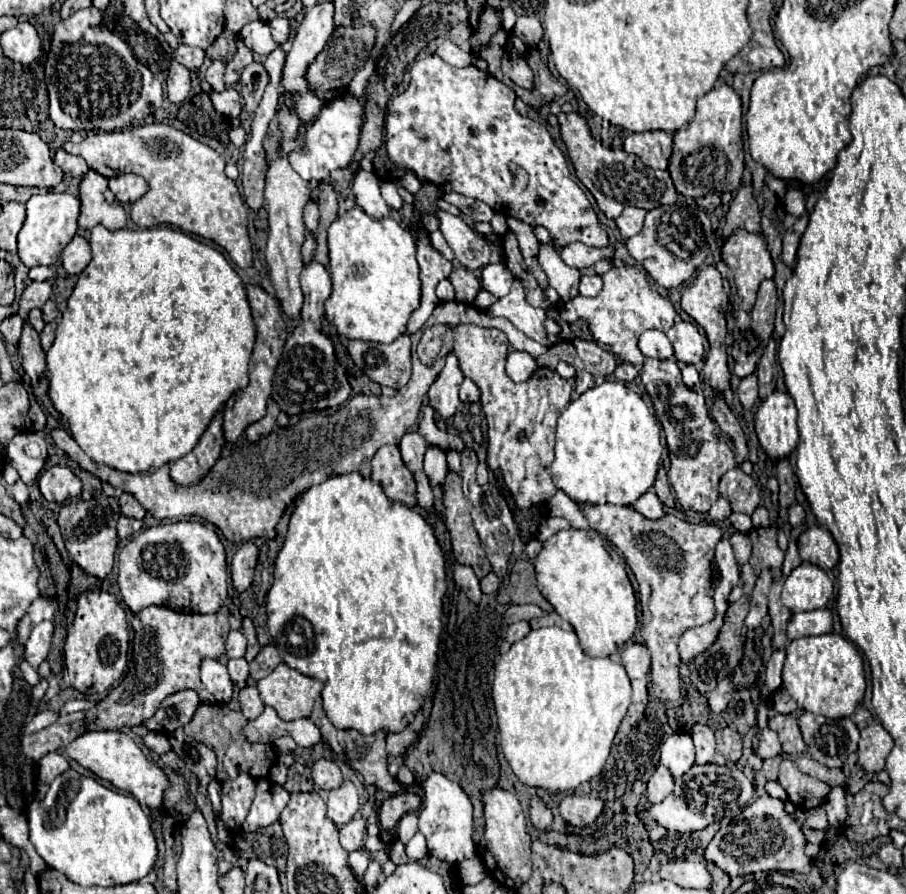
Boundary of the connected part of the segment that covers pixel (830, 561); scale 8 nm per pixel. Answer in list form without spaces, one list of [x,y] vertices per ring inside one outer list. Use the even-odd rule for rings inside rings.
[[[809,526],[797,540],[799,556],[801,560],[807,560],[823,570],[833,570],[839,562],[839,550],[837,544],[825,528]]]

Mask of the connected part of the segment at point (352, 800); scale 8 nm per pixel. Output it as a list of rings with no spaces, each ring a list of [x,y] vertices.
[[[345,780],[339,788],[329,792],[327,798],[327,816],[337,824],[343,826],[345,822],[349,822],[359,810],[359,796],[357,790],[353,786],[353,782]]]

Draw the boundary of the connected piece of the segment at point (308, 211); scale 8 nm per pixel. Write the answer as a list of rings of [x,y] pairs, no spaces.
[[[309,200],[307,208],[303,212],[303,222],[309,228],[309,232],[317,232],[317,222],[319,222],[319,210],[317,210],[317,202]]]

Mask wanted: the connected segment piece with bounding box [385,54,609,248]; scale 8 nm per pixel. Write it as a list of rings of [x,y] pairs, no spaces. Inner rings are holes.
[[[437,54],[417,58],[409,72],[409,88],[387,104],[385,118],[387,156],[397,166],[405,168],[406,173],[400,182],[408,192],[415,194],[422,182],[433,182],[441,192],[457,192],[481,200],[499,214],[513,216],[529,226],[545,226],[557,248],[565,248],[573,242],[583,242],[595,248],[605,248],[609,244],[607,232],[601,228],[589,198],[579,184],[571,180],[563,152],[555,146],[545,126],[515,112],[515,92],[511,88],[477,66],[455,68],[443,62]]]

